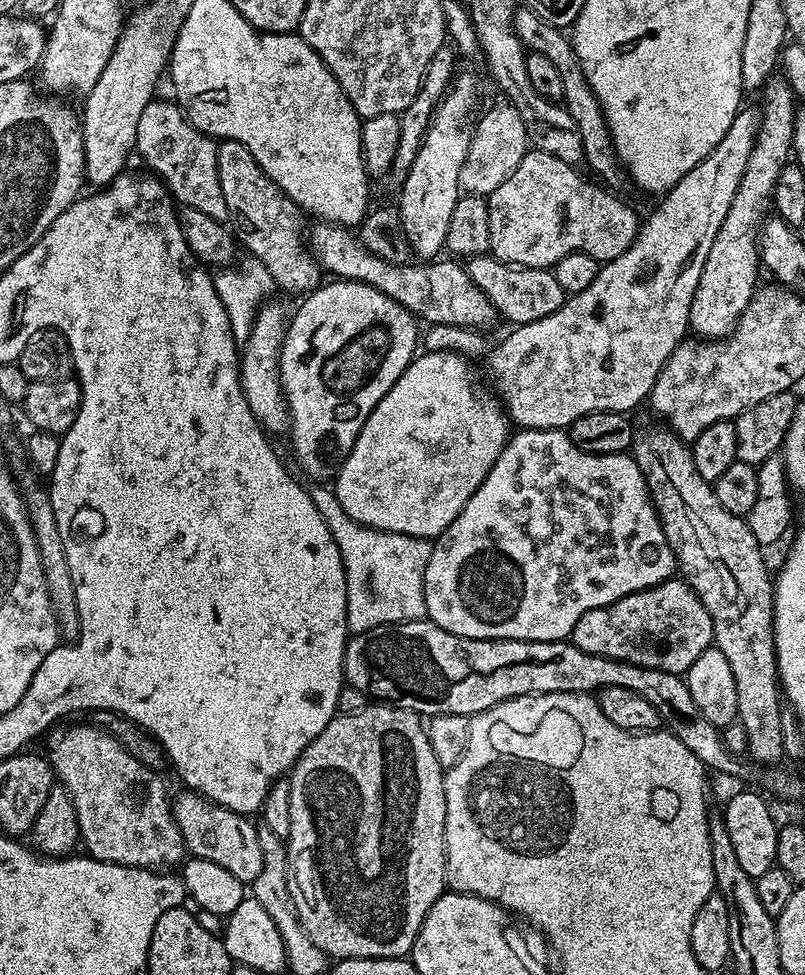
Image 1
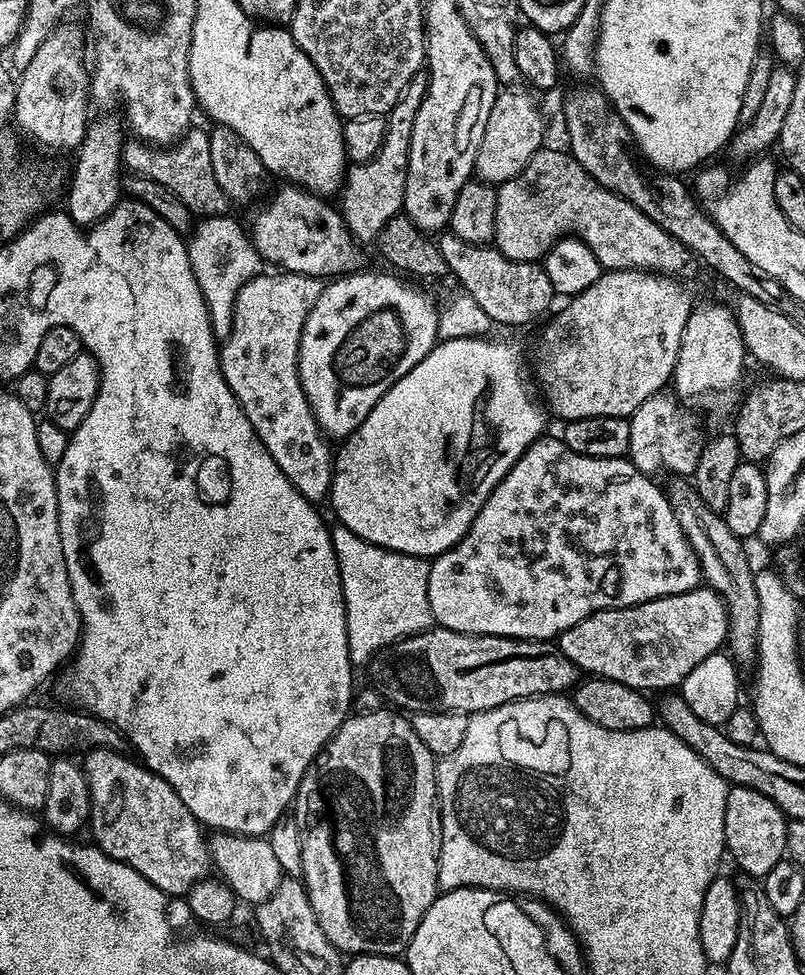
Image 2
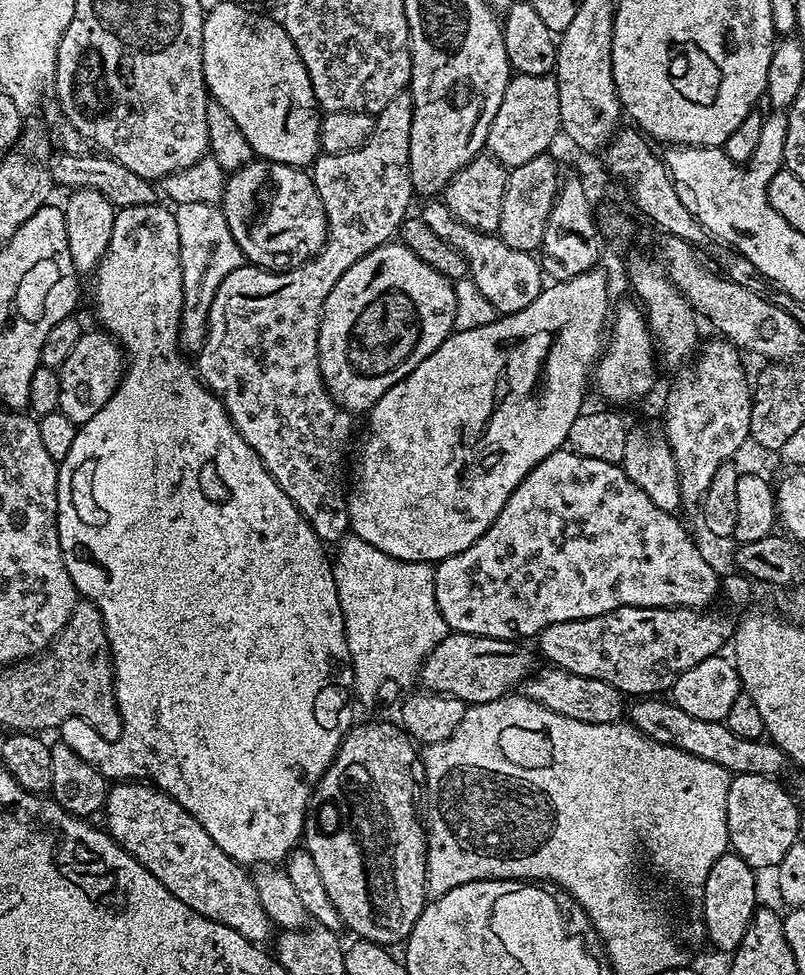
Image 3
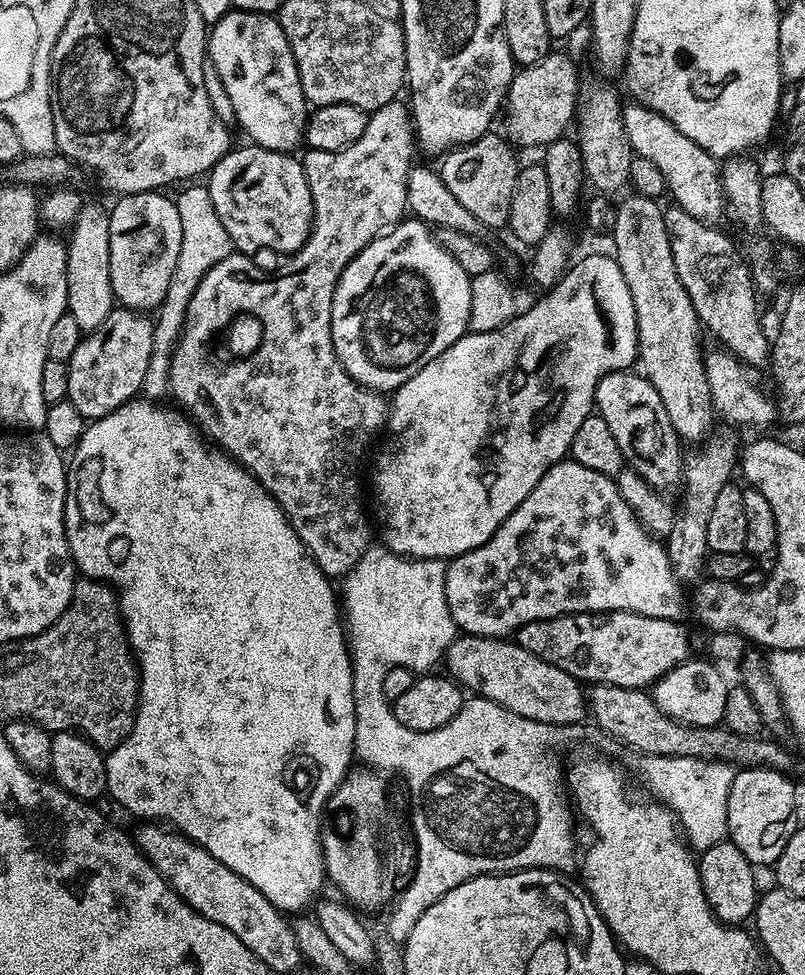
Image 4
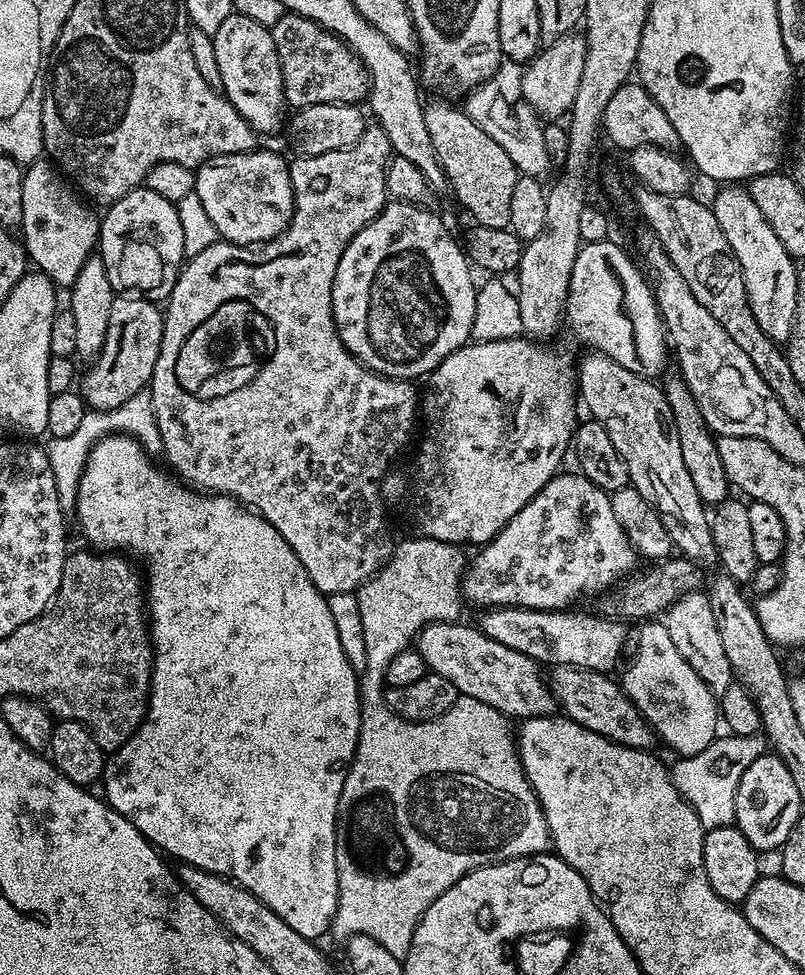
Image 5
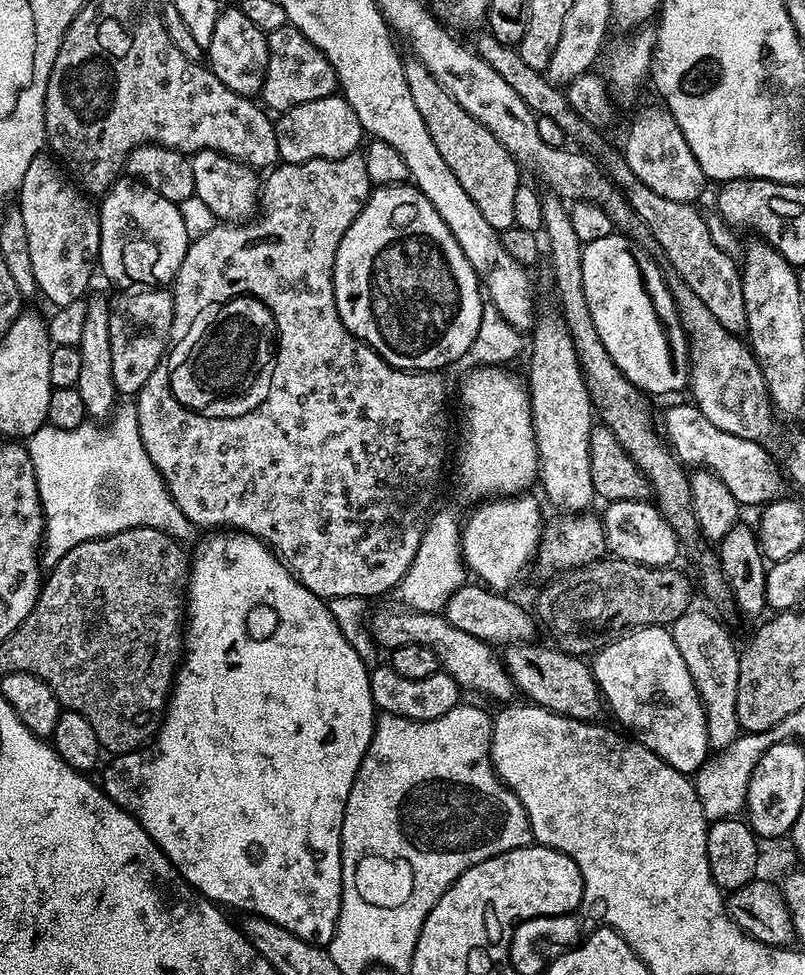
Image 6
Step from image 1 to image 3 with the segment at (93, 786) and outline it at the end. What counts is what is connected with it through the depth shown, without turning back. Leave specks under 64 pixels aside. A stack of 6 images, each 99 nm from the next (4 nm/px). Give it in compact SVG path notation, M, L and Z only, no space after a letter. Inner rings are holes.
M116 782L108 789L108 797L102 809L103 816L106 831L116 845L126 849L142 867L150 870L150 874L154 874L154 878L158 878L158 882L162 882L162 886L166 886L166 890L170 890L170 894L178 898L178 902L186 902L190 910L214 922L230 926L230 930L238 930L238 934L242 934L242 938L252 944L267 945L268 935L270 940L274 925L266 910L262 910L262 902L258 902L253 877L247 876L244 873L247 872L245 865L231 860L220 849L218 842L214 842L214 838L210 838L210 834L202 830L200 823L182 806L178 806L178 802L174 802L174 798L147 782Z

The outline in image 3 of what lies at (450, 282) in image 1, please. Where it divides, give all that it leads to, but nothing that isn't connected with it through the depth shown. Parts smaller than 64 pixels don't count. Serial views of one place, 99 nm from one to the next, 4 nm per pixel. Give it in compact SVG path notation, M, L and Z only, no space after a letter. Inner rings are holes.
M253 158L226 181L222 201L226 222L249 265L287 270L305 264L320 253L328 236L326 210L305 169Z

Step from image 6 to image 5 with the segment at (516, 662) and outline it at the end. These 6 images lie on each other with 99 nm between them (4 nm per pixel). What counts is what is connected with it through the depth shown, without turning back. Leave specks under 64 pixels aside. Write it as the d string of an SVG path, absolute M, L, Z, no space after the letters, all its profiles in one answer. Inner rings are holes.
M565 664L555 665L550 672L550 687L555 696L559 711L568 719L602 734L622 746L651 749L658 737L652 727L645 722L644 716L634 706L634 702L624 693L623 687L611 679L611 675L585 668L575 668Z

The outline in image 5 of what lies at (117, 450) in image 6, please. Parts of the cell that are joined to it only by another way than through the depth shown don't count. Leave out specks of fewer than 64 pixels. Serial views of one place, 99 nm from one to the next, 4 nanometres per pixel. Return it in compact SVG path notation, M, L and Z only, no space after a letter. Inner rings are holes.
M145 390L134 394L134 398L130 398L130 402L122 402L122 406L109 412L89 410L86 418L82 418L78 430L74 430L74 434L68 435L67 438L47 441L46 451L50 470L54 470L54 482L58 490L58 498L64 509L72 510L76 507L78 482L82 478L82 470L86 466L86 458L90 454L90 450L103 436L113 434L131 434L148 450L160 448L160 431L154 418L154 402L151 391Z

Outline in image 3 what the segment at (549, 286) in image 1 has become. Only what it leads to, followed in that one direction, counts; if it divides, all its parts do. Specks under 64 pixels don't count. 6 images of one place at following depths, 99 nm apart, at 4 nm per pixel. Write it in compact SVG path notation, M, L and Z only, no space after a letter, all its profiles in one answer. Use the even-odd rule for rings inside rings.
M432 198L425 204L428 205L418 212L419 219L424 220L426 226L430 226L430 230L434 230L438 238L442 238L442 242L450 242L454 250L464 255L468 267L467 279L472 280L478 290L482 290L482 294L489 299L497 314L509 316L518 310L526 310L526 306L530 306L530 302L538 298L538 294L546 286L546 277L539 259L533 253L513 250L512 247L506 246L506 242L502 242L498 234L479 232L466 226L466 222L450 214L443 199Z

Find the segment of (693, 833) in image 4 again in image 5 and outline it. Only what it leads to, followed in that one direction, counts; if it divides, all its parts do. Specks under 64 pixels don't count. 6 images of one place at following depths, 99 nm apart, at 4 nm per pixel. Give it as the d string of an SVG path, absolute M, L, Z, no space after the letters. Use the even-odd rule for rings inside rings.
M728 734L725 737L725 740L723 738L713 740L709 748L696 756L679 757L675 761L677 764L673 763L670 768L674 786L680 791L682 798L690 802L705 830L721 828L727 824L735 825L738 782L742 782L746 766L750 766L750 762L754 762L766 752L759 735L740 737Z

